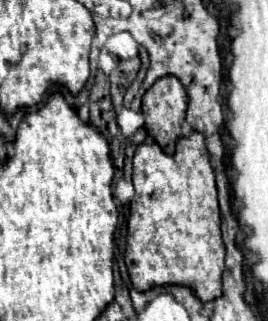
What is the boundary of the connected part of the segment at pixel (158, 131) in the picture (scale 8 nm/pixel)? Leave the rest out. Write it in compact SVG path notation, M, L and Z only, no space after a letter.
M176 76L158 78L142 96L144 128L166 154L172 154L176 148L186 102L186 90Z

